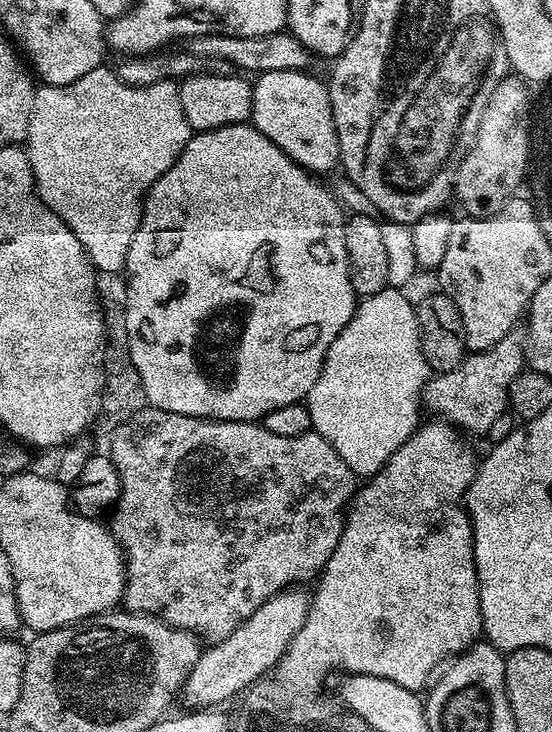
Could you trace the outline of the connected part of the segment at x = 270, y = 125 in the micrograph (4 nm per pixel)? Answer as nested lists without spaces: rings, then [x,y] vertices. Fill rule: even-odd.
[[[270,70],[261,72],[255,77],[252,85],[252,118],[251,125],[257,128],[278,150],[282,150],[295,164],[300,164],[313,174],[328,172],[340,162],[340,147],[338,146],[338,130],[334,126],[334,114],[330,106],[328,85],[323,79],[308,76],[307,71]]]

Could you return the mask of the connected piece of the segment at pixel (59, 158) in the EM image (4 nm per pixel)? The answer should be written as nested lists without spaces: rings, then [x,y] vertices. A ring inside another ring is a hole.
[[[101,66],[90,70],[90,74],[82,74],[82,78],[78,78],[78,82],[70,82],[66,86],[44,84],[37,87],[26,141],[28,161],[36,179],[36,193],[42,198],[42,202],[47,208],[54,210],[54,214],[58,214],[58,218],[62,218],[62,222],[66,222],[66,226],[70,226],[70,230],[76,235],[78,242],[82,242],[82,246],[91,258],[97,272],[123,273],[125,271],[124,263],[130,254],[130,242],[134,242],[134,234],[138,234],[138,226],[144,213],[144,198],[152,189],[154,181],[162,174],[166,174],[166,170],[170,170],[170,166],[174,166],[174,162],[180,157],[182,150],[188,144],[188,139],[193,134],[191,126],[186,122],[186,114],[182,114],[180,85],[175,79],[154,82],[150,86],[139,88],[121,80],[113,69],[112,72],[108,69],[108,66]]]

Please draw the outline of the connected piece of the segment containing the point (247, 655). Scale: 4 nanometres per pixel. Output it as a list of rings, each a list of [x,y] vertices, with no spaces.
[[[285,590],[270,598],[225,640],[217,640],[201,651],[182,689],[182,700],[188,703],[189,709],[209,710],[231,701],[279,665],[294,634],[298,634],[302,622],[306,622],[310,596],[307,591],[300,591],[304,590]]]

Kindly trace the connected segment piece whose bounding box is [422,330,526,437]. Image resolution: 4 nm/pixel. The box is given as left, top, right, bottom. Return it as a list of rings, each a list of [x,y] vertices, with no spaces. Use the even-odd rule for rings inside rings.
[[[513,330],[485,352],[465,355],[453,372],[433,375],[424,387],[422,404],[432,411],[431,415],[456,425],[461,432],[483,437],[490,426],[508,408],[508,387],[519,372],[526,368],[526,344],[519,331]]]

